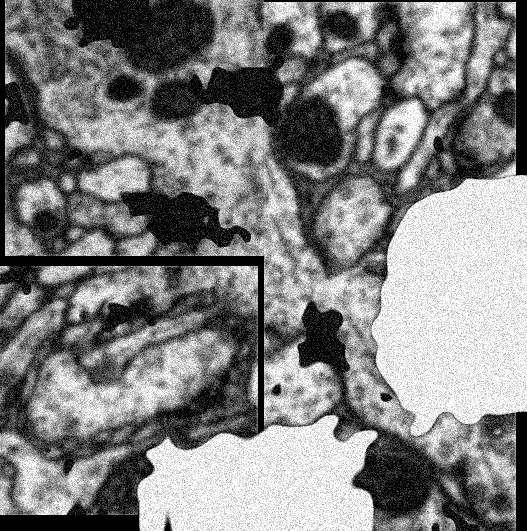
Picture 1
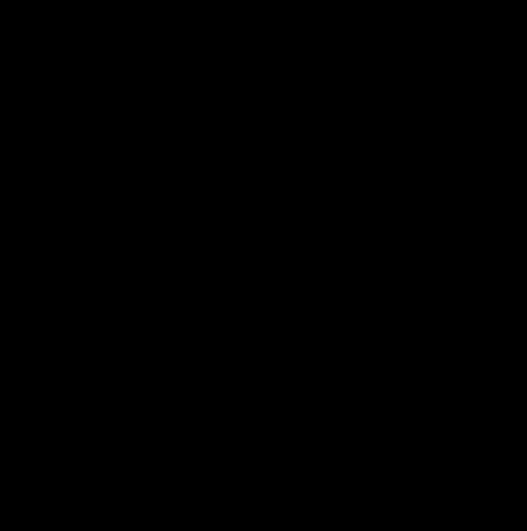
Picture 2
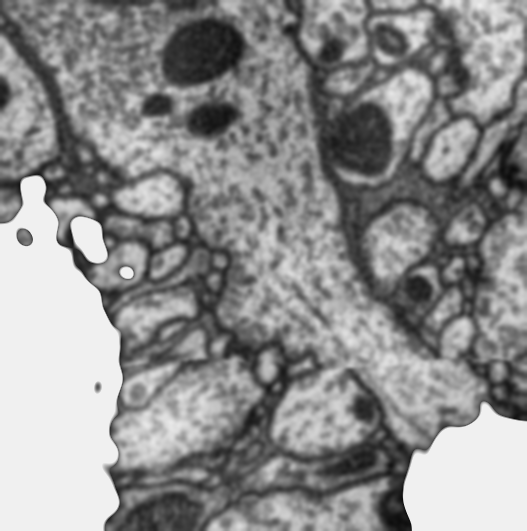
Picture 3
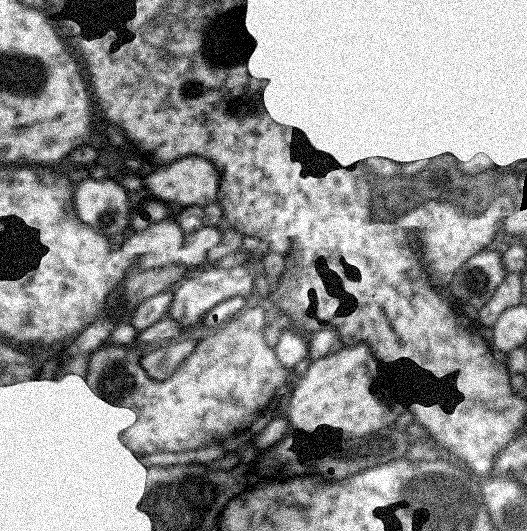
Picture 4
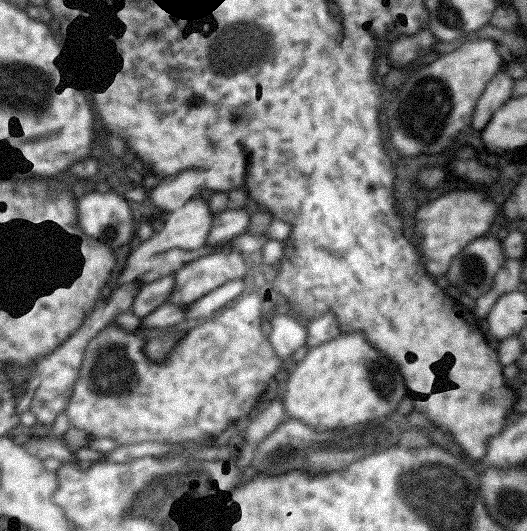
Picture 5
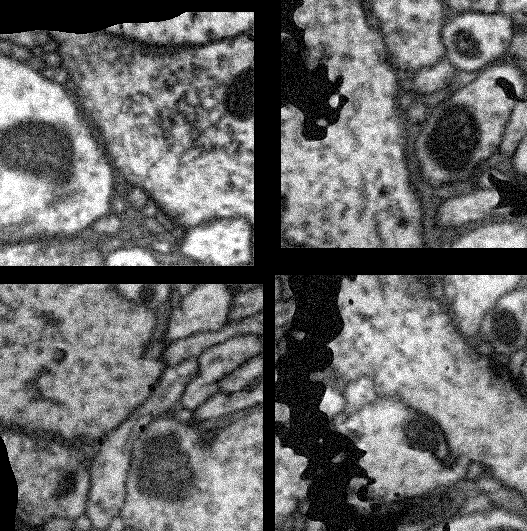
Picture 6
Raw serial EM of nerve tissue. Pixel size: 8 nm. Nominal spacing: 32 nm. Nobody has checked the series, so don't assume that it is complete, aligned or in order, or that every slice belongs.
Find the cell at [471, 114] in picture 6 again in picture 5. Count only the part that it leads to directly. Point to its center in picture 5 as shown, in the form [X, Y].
[437, 104]

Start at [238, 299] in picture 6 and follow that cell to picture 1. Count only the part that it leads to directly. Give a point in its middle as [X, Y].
[135, 250]

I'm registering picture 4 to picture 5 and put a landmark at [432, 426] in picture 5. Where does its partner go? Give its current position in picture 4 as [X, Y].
[435, 438]

